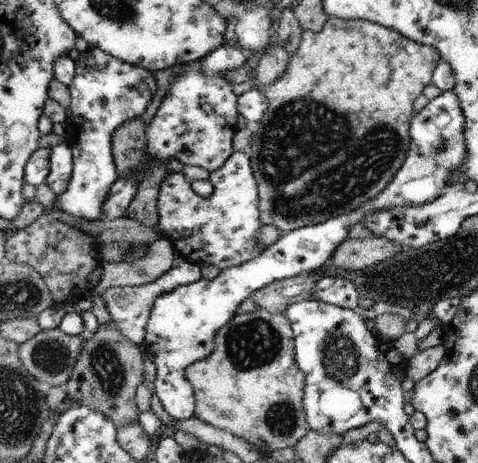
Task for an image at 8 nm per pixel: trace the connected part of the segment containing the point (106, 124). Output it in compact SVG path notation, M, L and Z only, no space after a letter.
M89 46L75 62L75 66L73 82L68 86L72 98L71 106L67 108L69 116L65 120L67 128L65 143L73 149L73 174L66 191L62 195L56 196L53 207L61 210L61 212L66 212L71 218L103 220L102 206L109 199L110 192L119 178L113 153L114 132L123 123L141 118L143 112L149 106L155 90L158 89L157 81L155 80L155 73L151 70L119 60L97 47Z

